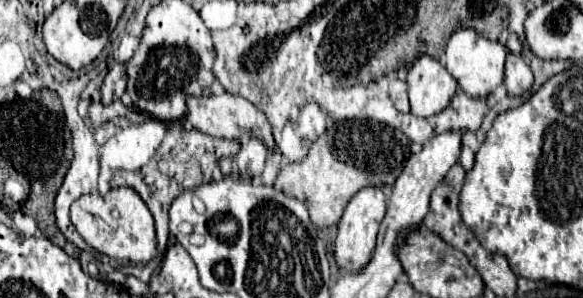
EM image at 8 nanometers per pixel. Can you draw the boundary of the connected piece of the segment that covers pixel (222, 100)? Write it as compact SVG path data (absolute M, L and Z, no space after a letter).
M223 91L221 95L211 95L211 97L203 97L203 95L201 97L189 97L187 107L189 107L187 121L197 131L203 131L203 133L213 135L213 137L223 137L223 139L241 139L241 135L253 133L253 137L259 137L267 145L269 153L275 147L271 125L269 125L265 113L259 111L253 103L249 103L247 99L243 99L239 95L231 95L231 93Z

